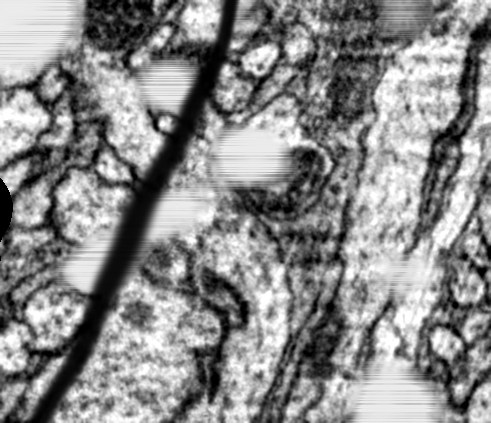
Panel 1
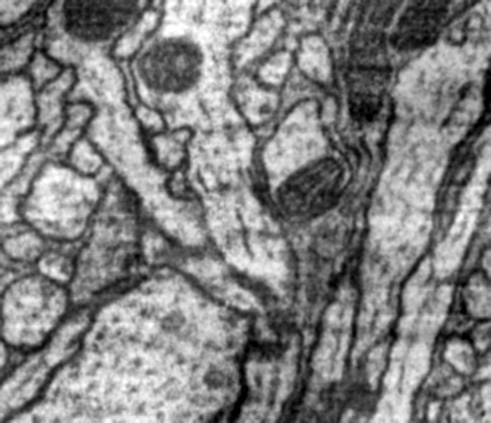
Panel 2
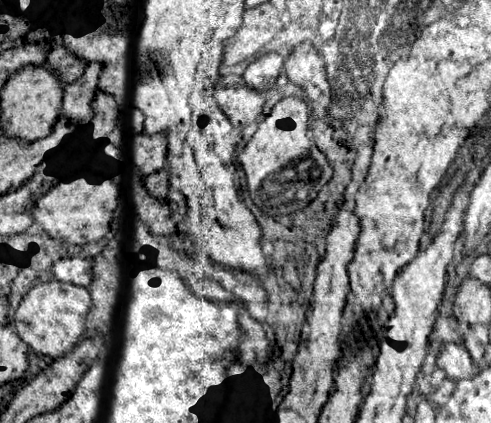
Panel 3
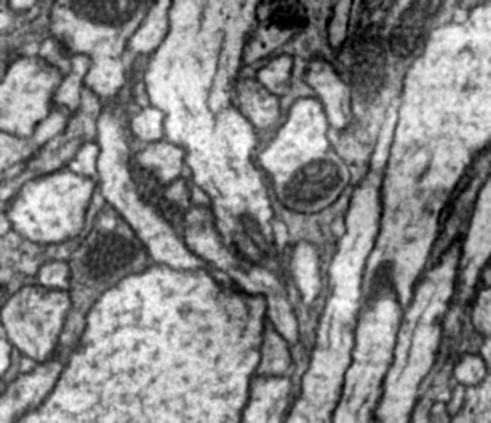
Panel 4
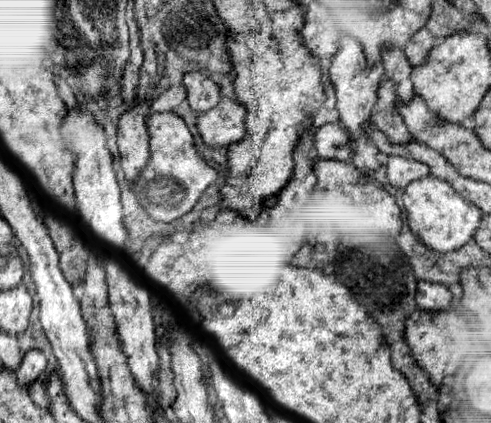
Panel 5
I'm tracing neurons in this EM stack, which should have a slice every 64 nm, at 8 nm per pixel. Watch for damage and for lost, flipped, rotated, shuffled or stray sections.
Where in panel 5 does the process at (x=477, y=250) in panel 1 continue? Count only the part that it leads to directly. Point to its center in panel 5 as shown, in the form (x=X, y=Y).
(x=6, y=278)

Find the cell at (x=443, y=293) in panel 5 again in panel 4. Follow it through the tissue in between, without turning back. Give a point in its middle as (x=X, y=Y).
(x=55, y=275)

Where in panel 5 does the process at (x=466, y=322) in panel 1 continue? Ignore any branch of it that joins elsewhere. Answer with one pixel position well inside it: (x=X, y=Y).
(x=7, y=348)

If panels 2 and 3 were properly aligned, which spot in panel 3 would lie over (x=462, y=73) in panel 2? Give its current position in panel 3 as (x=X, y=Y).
(x=450, y=72)

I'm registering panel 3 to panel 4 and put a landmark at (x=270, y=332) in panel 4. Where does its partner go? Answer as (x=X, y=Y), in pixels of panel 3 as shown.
(x=252, y=331)

